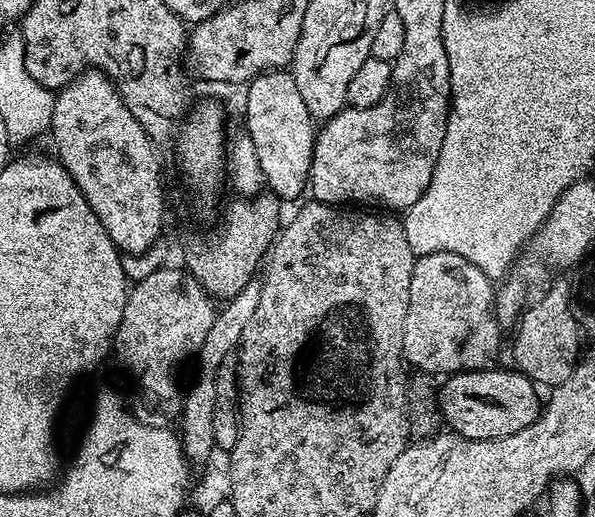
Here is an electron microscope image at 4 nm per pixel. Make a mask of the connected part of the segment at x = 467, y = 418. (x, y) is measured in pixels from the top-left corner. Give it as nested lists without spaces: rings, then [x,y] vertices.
[[[495,368],[453,373],[441,383],[440,414],[455,435],[465,436],[467,440],[497,440],[526,430],[526,426],[540,417],[542,396],[540,400],[537,385],[517,369]]]

